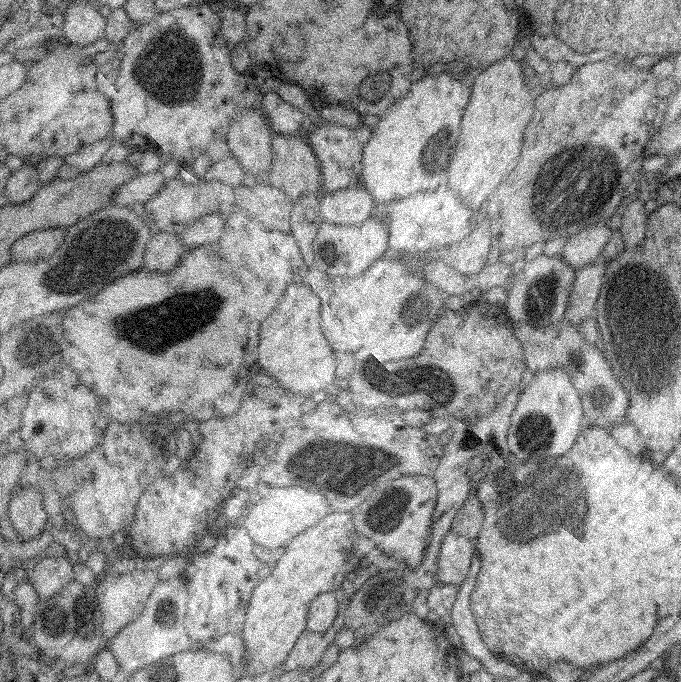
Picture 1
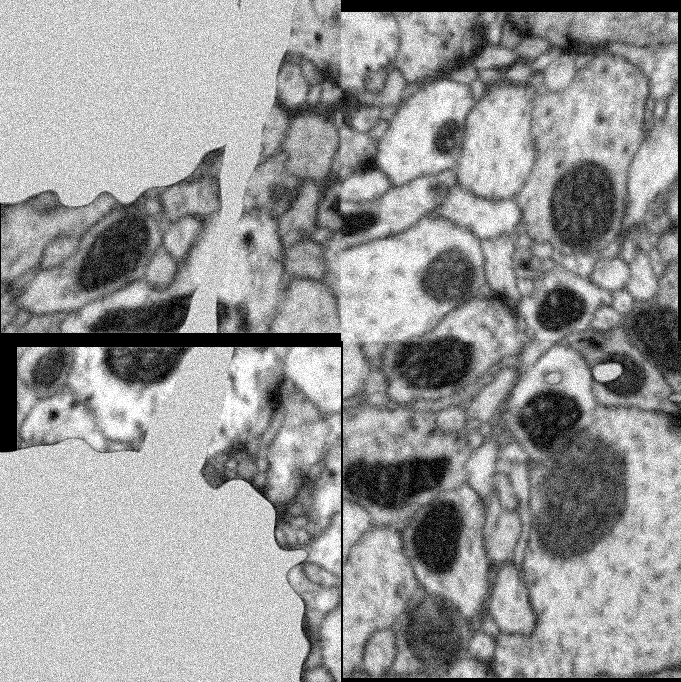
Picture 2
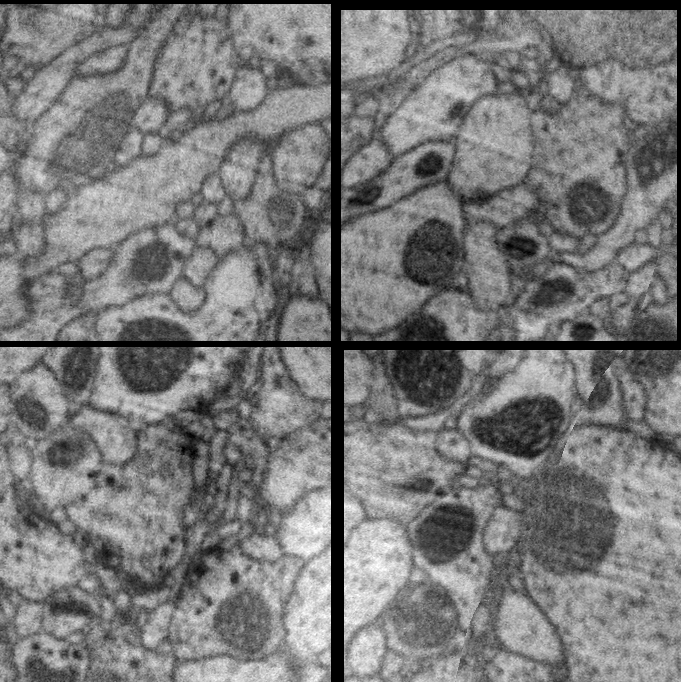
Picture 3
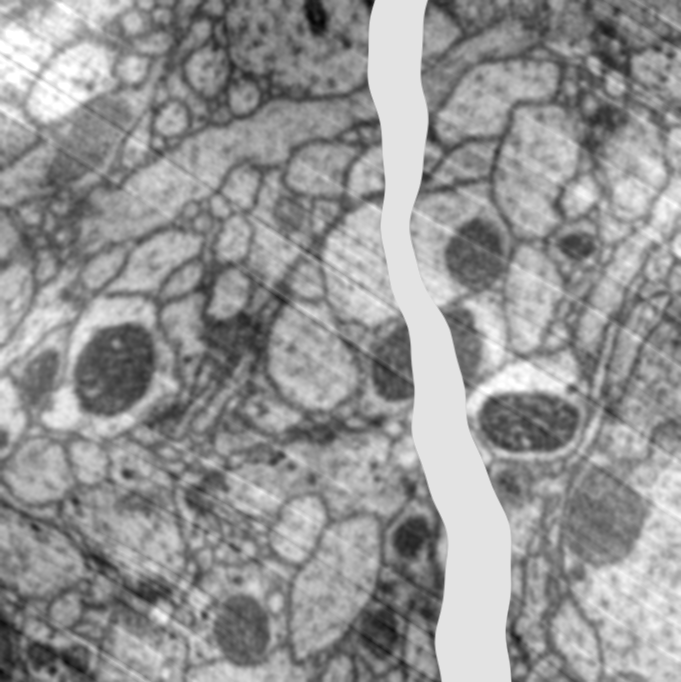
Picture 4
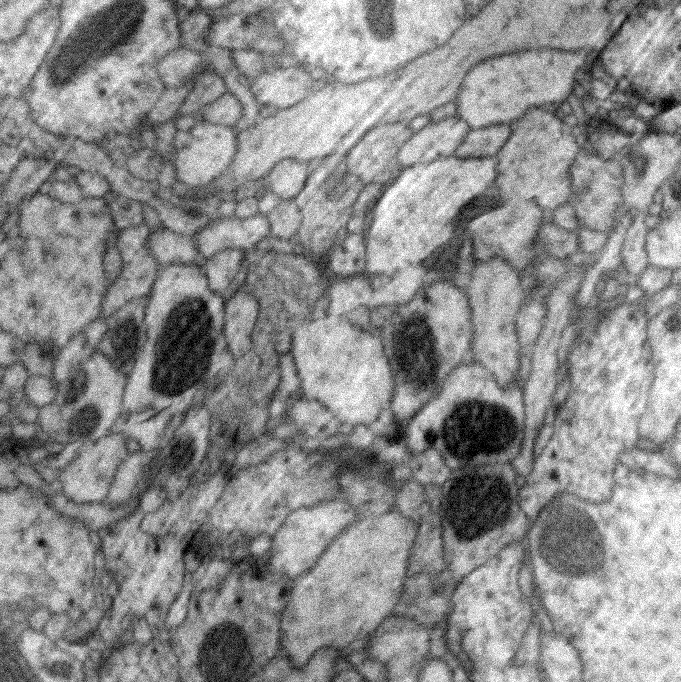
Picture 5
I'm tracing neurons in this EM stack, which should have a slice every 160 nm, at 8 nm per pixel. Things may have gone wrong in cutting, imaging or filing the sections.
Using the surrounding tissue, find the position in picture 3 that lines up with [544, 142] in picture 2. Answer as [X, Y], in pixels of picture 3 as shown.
[537, 139]

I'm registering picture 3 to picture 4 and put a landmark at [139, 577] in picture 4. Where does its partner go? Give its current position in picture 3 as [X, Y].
[146, 573]

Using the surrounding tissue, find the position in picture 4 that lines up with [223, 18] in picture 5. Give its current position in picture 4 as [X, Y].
[191, 16]

